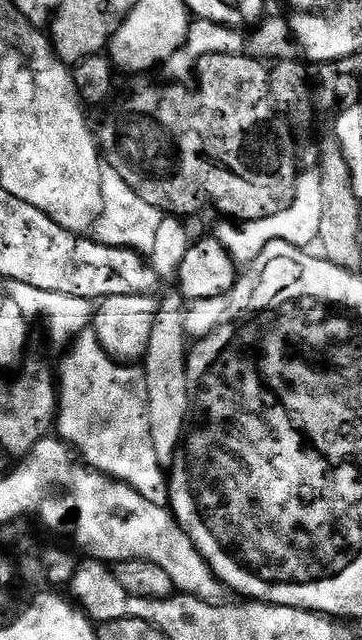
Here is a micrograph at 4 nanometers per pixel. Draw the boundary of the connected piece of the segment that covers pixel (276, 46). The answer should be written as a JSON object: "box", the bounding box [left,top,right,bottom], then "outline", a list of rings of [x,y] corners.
{"box":[163,18,286,85],"outline":[[[194,18],[189,24],[189,32],[185,38],[185,44],[175,53],[171,53],[171,57],[163,64],[166,80],[172,81],[174,84],[181,85],[186,82],[185,79],[190,78],[191,72],[197,68],[199,61],[203,61],[203,57],[208,55],[244,55],[248,54],[262,60],[281,61],[286,58],[285,55],[285,23],[281,19],[269,19],[256,24],[248,32],[249,47],[245,47],[244,30],[235,27],[224,27],[215,21],[207,21],[206,19]]]}

